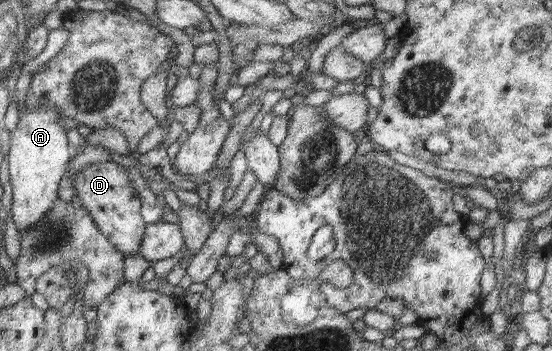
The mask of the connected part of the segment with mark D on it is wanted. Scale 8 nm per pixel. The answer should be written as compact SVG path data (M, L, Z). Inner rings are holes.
M100 161L84 167L74 177L74 194L82 200L84 210L88 210L98 230L102 232L118 251L124 255L139 254L145 226L141 217L142 199L136 195L130 179L130 173L124 165L114 161Z

